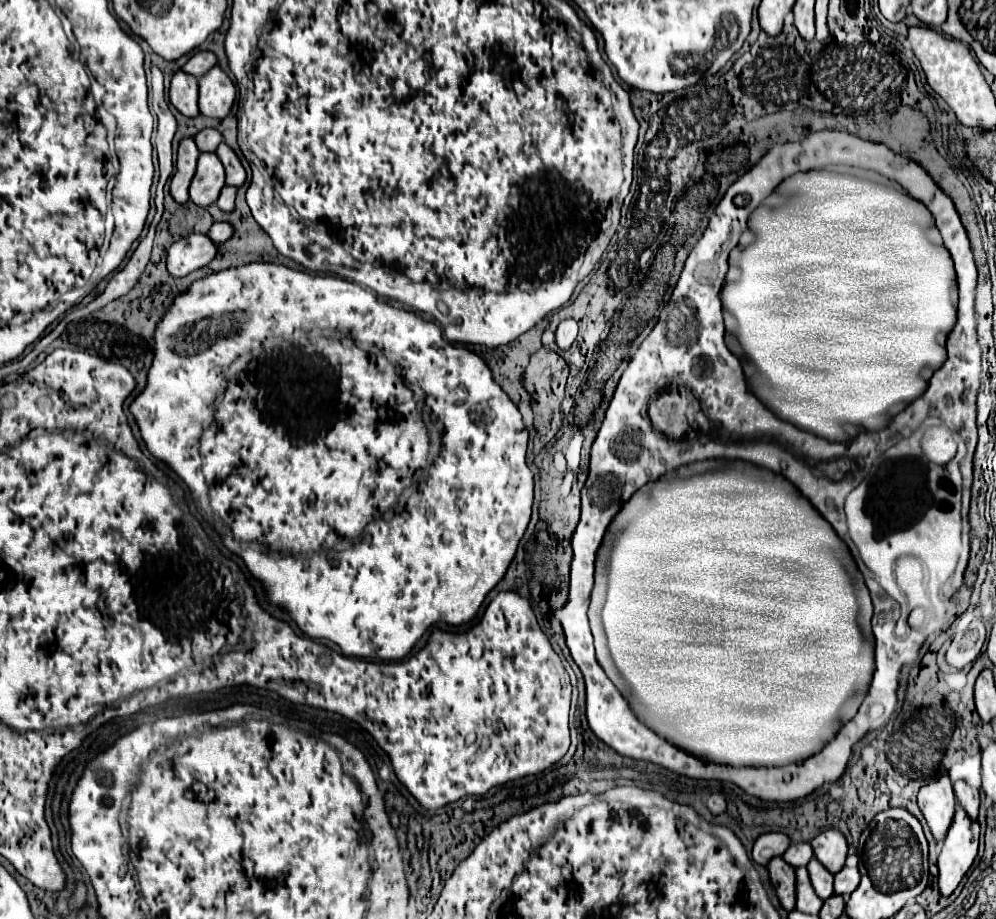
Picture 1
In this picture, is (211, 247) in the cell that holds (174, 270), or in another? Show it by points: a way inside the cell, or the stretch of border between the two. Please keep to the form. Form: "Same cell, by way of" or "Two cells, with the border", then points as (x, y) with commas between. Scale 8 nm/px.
Same cell, by way of (180, 256)

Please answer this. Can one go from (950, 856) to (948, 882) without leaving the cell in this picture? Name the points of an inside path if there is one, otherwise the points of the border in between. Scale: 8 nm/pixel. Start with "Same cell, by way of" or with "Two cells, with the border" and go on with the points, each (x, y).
Same cell, by way of (947, 869)

